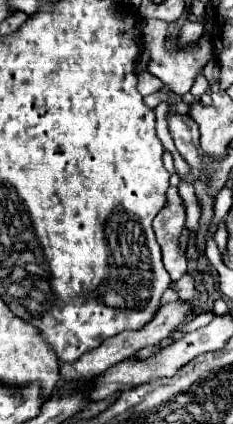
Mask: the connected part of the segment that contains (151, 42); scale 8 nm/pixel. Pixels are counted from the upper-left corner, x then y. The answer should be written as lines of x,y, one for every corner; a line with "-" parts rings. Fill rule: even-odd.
145,20
143,22
143,44
150,52
149,72
157,76
165,86
169,86
171,92
183,96
191,90
197,74
203,70
203,66
213,60
213,46
211,38
203,34
199,38
199,46
195,50
181,50
181,52
167,52
165,48
165,22
159,20

